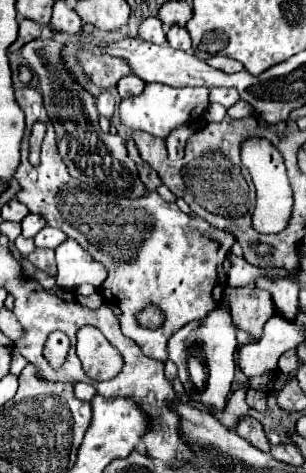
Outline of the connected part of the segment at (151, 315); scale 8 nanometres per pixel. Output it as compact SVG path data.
M149 306L149 308L139 316L139 322L141 322L143 326L151 326L151 328L155 328L155 326L161 326L163 316L159 314L159 310L155 310L155 306Z

